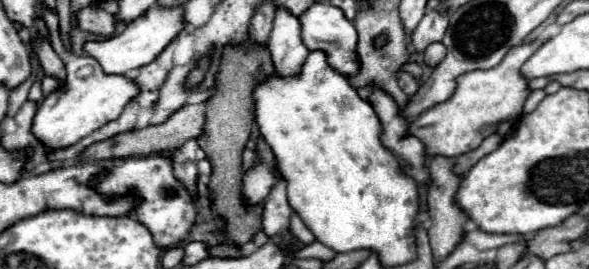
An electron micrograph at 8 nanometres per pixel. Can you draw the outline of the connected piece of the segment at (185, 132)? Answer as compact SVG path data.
M187 104L181 110L177 110L163 124L147 126L143 130L123 132L123 134L117 134L117 136L113 136L109 140L103 140L101 144L93 144L93 148L87 148L85 150L85 156L81 156L81 160L89 160L89 158L115 160L115 158L133 158L133 156L153 156L153 154L159 154L163 150L177 150L187 140L197 138L201 134L203 122L205 122L205 104Z

